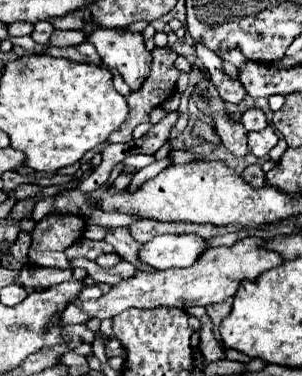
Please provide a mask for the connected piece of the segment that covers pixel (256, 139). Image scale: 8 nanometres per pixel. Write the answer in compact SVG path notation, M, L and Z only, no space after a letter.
M269 126L261 132L249 132L247 138L249 138L249 150L259 158L267 156L269 150L277 144L277 134Z

